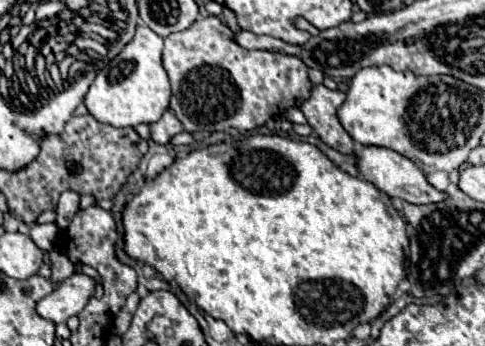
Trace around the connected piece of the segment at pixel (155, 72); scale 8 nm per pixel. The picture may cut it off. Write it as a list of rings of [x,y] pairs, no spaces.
[[[137,24],[133,40],[125,44],[123,50],[103,70],[97,72],[85,96],[85,106],[89,114],[93,114],[99,122],[111,124],[115,128],[137,126],[141,122],[157,122],[161,114],[169,108],[171,98],[171,84],[161,62],[161,50],[163,38],[145,24]]]

